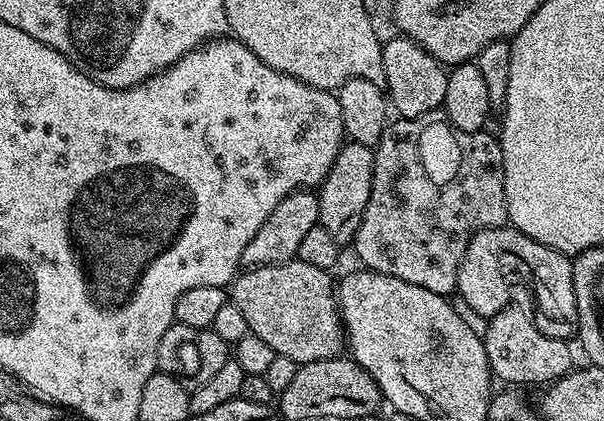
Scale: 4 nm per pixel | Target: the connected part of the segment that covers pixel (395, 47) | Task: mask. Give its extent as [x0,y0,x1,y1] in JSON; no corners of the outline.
[381,35,449,118]

